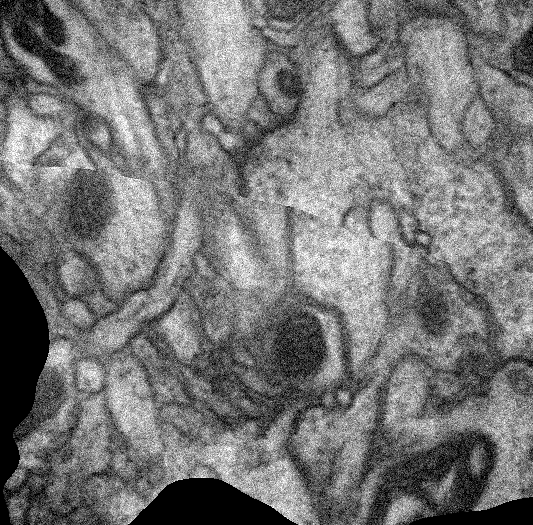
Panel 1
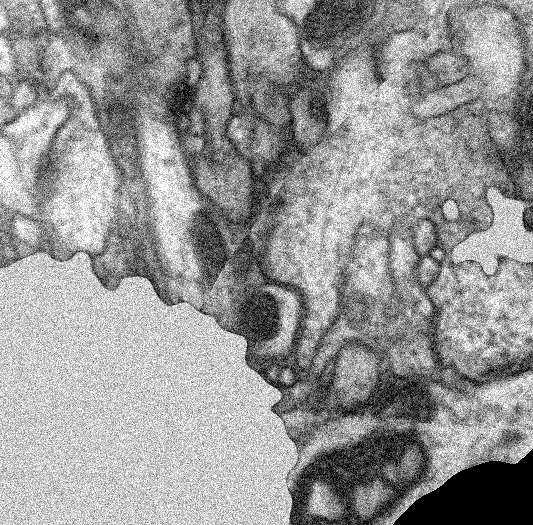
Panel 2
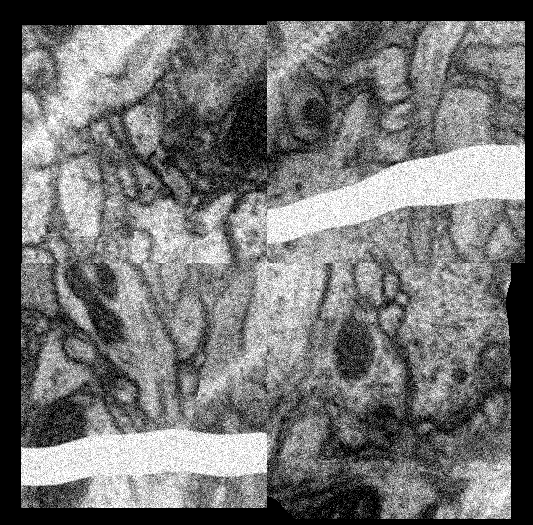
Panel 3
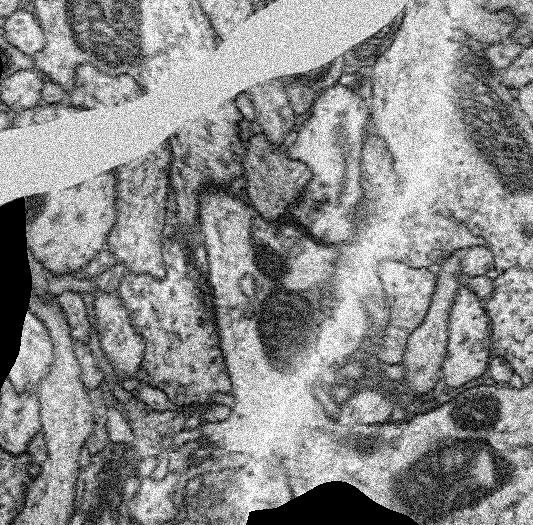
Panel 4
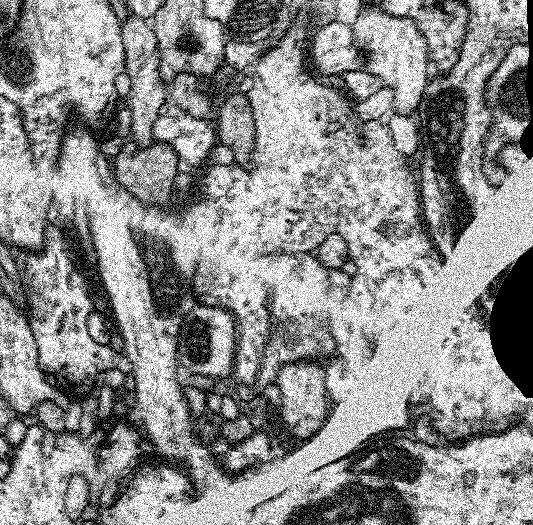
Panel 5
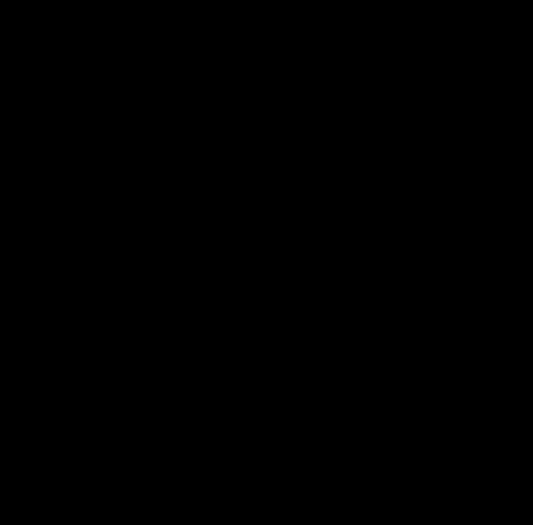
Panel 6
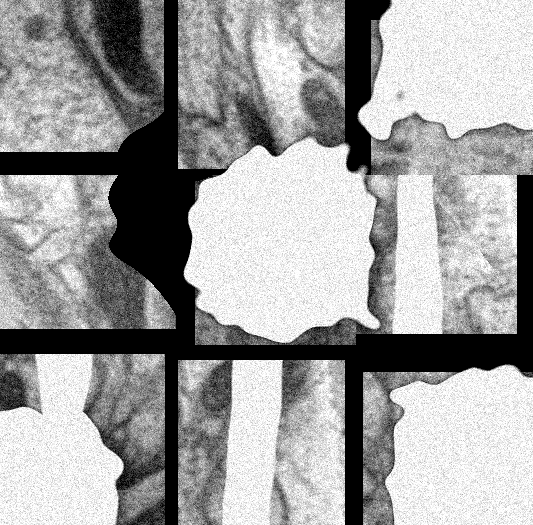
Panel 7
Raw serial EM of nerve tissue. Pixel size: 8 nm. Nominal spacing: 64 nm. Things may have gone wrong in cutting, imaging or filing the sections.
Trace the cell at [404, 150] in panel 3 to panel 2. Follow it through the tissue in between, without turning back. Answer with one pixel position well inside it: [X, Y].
[441, 100]

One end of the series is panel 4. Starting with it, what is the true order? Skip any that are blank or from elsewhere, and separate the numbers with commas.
4, 7, 5, 2, 1, 3

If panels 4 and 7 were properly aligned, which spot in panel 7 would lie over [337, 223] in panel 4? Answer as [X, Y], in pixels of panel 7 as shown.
[385, 227]

